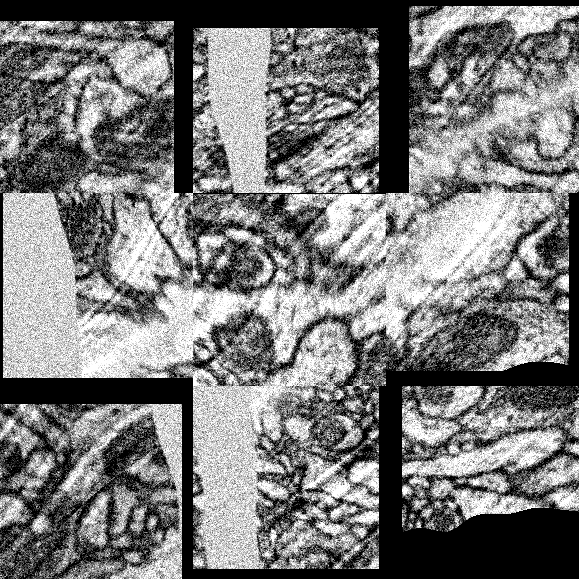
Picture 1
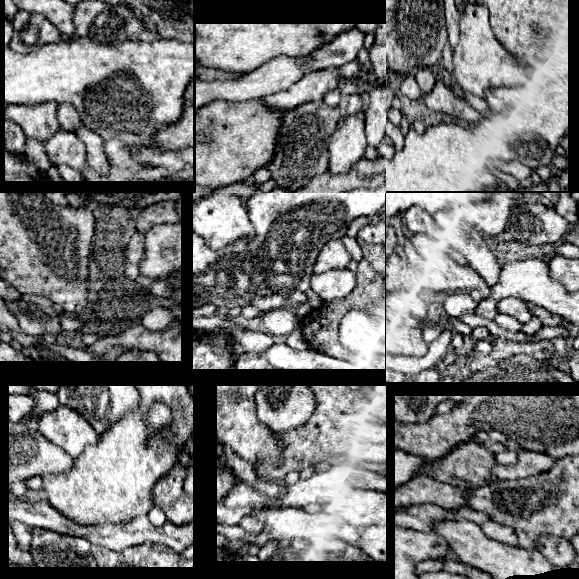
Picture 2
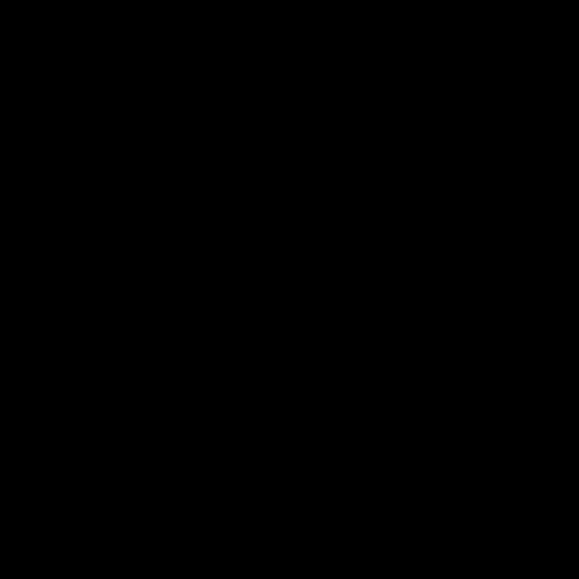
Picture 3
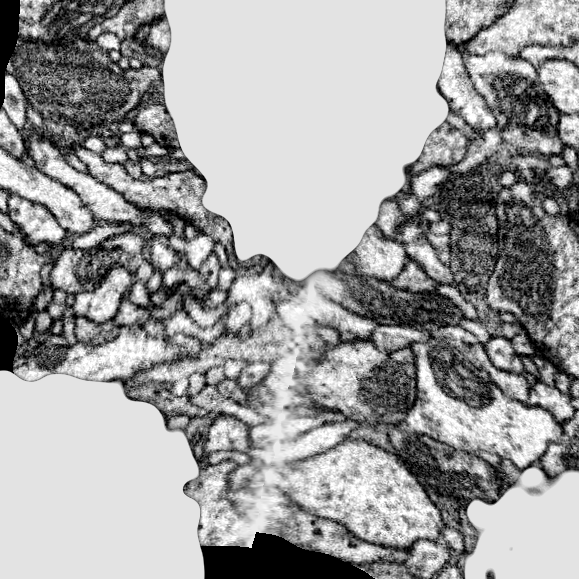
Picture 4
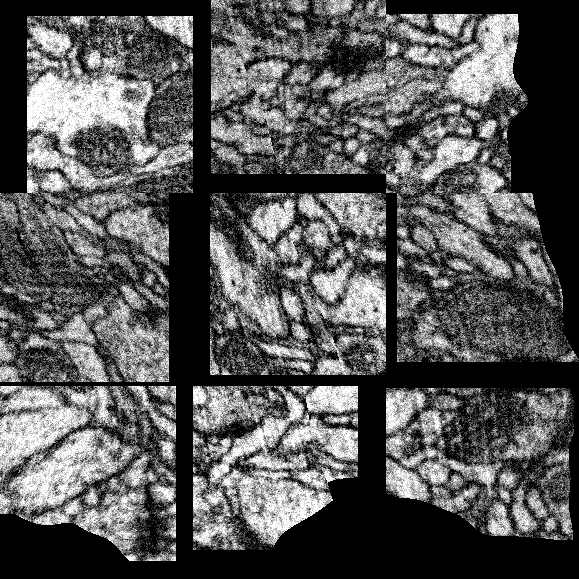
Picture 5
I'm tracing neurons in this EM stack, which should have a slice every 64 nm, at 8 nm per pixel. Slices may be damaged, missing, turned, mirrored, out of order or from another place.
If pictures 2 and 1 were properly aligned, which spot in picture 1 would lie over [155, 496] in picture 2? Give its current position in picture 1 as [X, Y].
[511, 255]

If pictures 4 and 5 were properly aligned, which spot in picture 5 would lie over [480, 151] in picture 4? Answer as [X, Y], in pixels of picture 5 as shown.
[78, 325]

